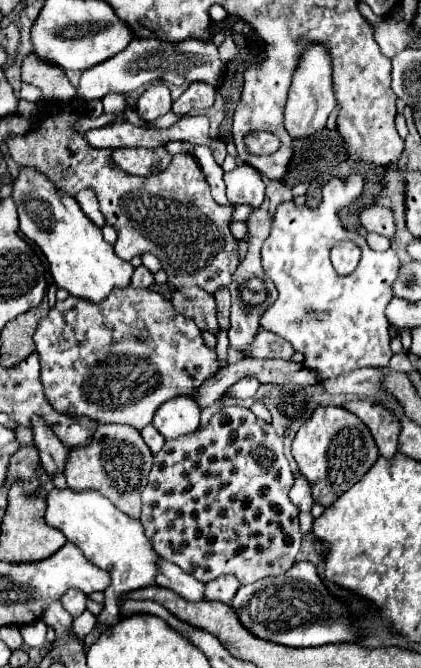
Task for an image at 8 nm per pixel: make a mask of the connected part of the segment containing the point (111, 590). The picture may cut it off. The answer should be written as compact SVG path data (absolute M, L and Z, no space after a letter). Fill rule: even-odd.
M53 486L47 492L45 500L47 500L45 524L61 530L69 542L77 544L83 550L83 556L91 564L111 574L111 586L105 590L105 608L97 616L95 624L95 628L109 628L111 622L107 620L117 618L117 598L123 592L133 592L137 588L145 588L155 582L159 556L153 552L141 522L125 516L121 510L113 506L111 500L107 500L95 490L73 492L69 486L67 488Z

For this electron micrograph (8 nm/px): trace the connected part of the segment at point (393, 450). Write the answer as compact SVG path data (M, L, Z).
M351 400L343 406L355 416L359 416L365 424L369 424L369 430L373 432L381 456L391 460L391 456L397 454L399 448L399 432L401 432L399 418L385 406L371 400Z

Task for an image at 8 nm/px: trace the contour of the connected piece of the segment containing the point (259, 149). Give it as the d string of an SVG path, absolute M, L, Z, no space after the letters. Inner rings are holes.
M249 132L249 136L245 138L245 146L255 156L265 156L279 148L279 140L269 132Z

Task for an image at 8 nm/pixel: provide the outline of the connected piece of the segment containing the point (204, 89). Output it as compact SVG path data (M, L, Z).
M195 82L183 92L183 96L179 100L173 102L171 110L175 114L183 116L191 108L209 108L209 106L213 106L213 102L215 102L215 88L205 82Z

